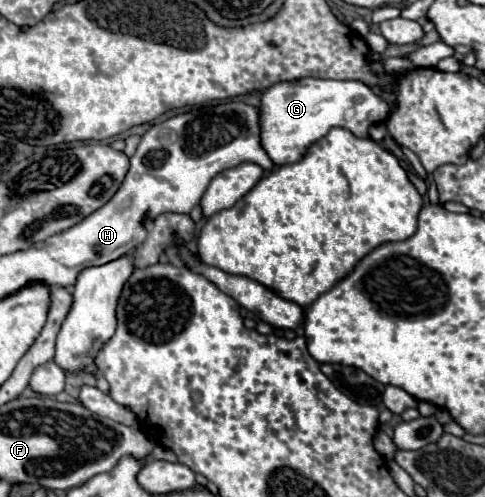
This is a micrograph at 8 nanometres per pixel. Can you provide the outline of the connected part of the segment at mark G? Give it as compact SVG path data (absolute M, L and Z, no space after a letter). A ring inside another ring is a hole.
M301 78L295 82L279 82L263 92L259 108L261 144L277 166L301 160L307 148L335 126L347 128L359 138L367 138L369 128L389 116L389 104L359 80Z

